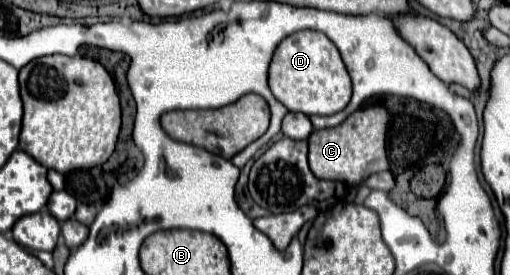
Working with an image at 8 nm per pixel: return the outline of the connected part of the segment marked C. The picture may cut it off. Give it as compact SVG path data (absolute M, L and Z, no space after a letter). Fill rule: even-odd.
M370 106L364 110L356 110L348 120L344 120L338 128L314 130L308 138L310 144L310 170L320 180L346 182L350 186L362 184L368 176L384 172L390 168L386 156L386 132L388 132L390 114L384 106Z

